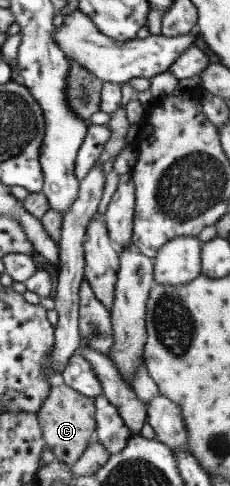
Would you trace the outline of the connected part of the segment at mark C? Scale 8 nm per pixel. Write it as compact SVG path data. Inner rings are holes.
M58 382L38 413L46 446L54 453L56 460L69 465L77 463L96 439L96 399L82 395L78 390Z

